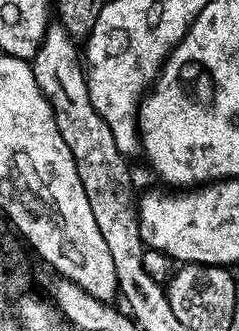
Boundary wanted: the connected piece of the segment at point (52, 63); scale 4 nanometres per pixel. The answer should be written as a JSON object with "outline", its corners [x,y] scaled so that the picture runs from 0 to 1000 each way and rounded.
{"outline":[[[209,73],[188,91],[151,169],[130,178],[130,196],[163,266],[222,329],[230,375],[247,387],[280,447],[297,453],[331,544],[347,556],[347,580],[364,592],[364,616],[381,616],[381,640],[397,653],[397,677],[573,677],[556,550],[540,541],[536,508],[523,505],[531,477],[527,468],[498,459],[498,447],[481,447],[481,411],[464,411],[464,387],[448,387],[448,375],[423,360],[414,338],[397,338],[397,326],[381,314],[372,248],[356,236],[356,202],[331,172],[326,130],[251,73]]]}

